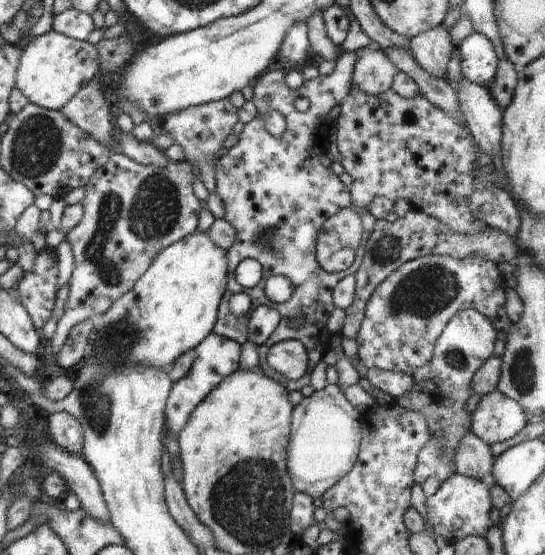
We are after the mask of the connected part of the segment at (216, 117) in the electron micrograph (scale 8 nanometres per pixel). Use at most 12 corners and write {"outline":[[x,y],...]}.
{"outline":[[227,98],[167,115],[163,129],[216,192],[217,152],[238,122]]}

